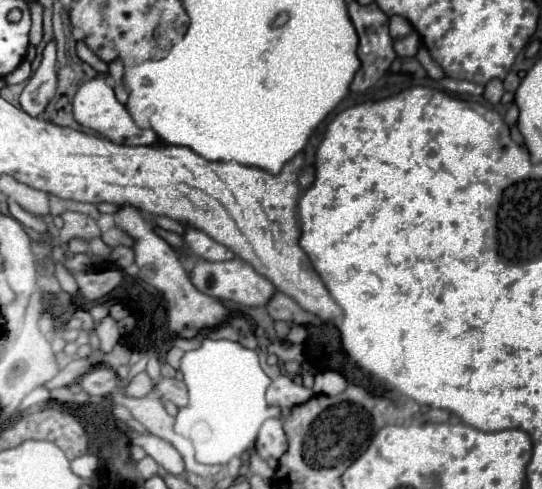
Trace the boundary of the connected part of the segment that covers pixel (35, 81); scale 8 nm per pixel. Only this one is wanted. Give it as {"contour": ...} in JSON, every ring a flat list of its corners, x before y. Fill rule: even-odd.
{"contour":[[50,42,44,50,44,58,40,68,32,74,32,78,28,80,26,88,20,94,20,108,26,114,32,114,34,118,40,116,48,102,52,100,52,96,56,94,56,44]]}

